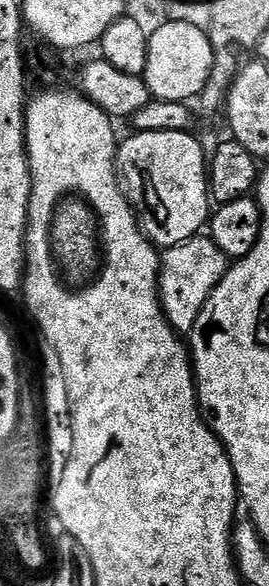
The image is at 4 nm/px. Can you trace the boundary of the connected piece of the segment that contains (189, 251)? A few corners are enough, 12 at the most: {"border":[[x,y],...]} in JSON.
{"border":[[208,235],[160,253],[161,308],[187,334],[231,267]]}

